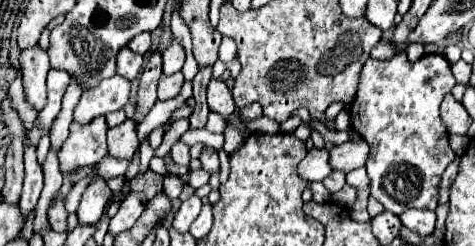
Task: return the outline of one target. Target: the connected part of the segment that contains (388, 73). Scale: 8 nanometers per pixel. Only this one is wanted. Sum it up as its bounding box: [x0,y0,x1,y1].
[351,53,455,215]

